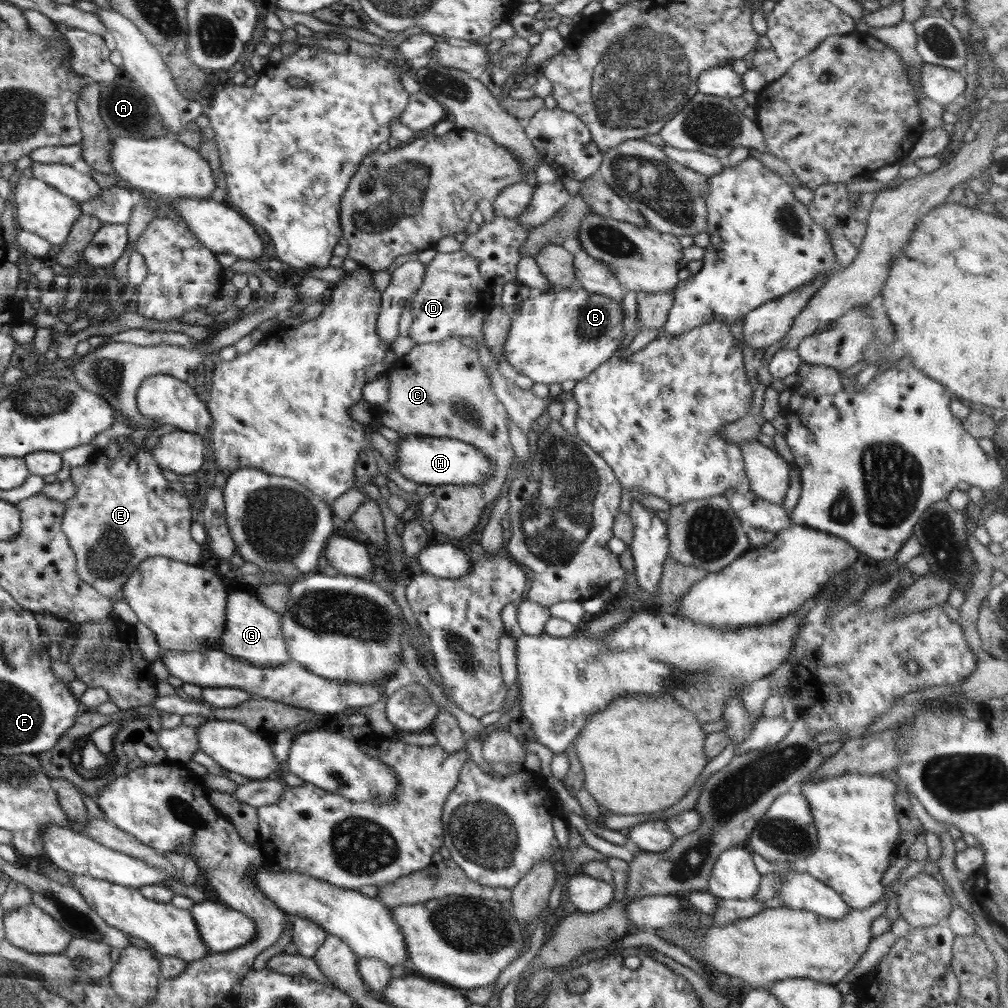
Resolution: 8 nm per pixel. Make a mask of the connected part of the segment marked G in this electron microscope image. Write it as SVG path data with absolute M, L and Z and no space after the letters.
M244 588L228 593L225 607L226 622L219 642L220 651L256 666L268 667L290 661L281 631L281 613L264 606L255 593Z

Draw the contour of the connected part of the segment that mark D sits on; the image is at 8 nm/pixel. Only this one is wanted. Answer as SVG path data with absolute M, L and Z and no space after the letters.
M464 250L452 253L436 253L426 266L422 286L411 296L412 325L409 337L416 345L438 342L451 337L472 337L478 344L484 343L482 319L484 313L480 300L489 284L480 276L480 263Z

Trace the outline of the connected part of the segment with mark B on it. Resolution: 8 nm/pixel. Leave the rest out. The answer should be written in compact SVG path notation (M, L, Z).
M584 287L533 293L521 302L518 315L511 320L503 345L505 360L534 383L580 380L617 355L626 334L623 318L618 302Z

